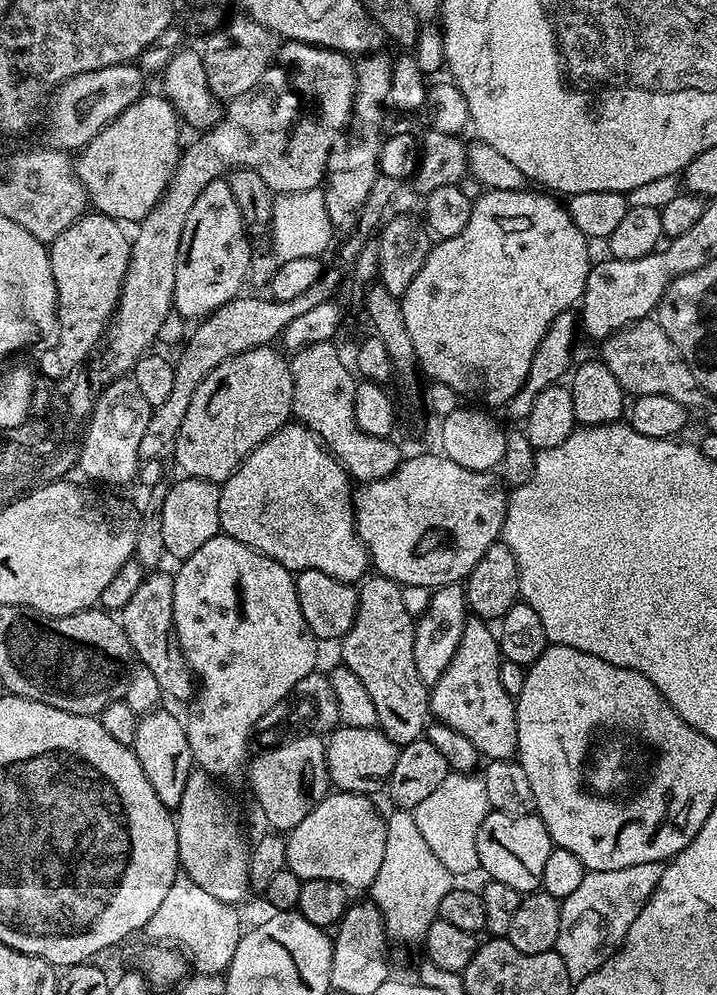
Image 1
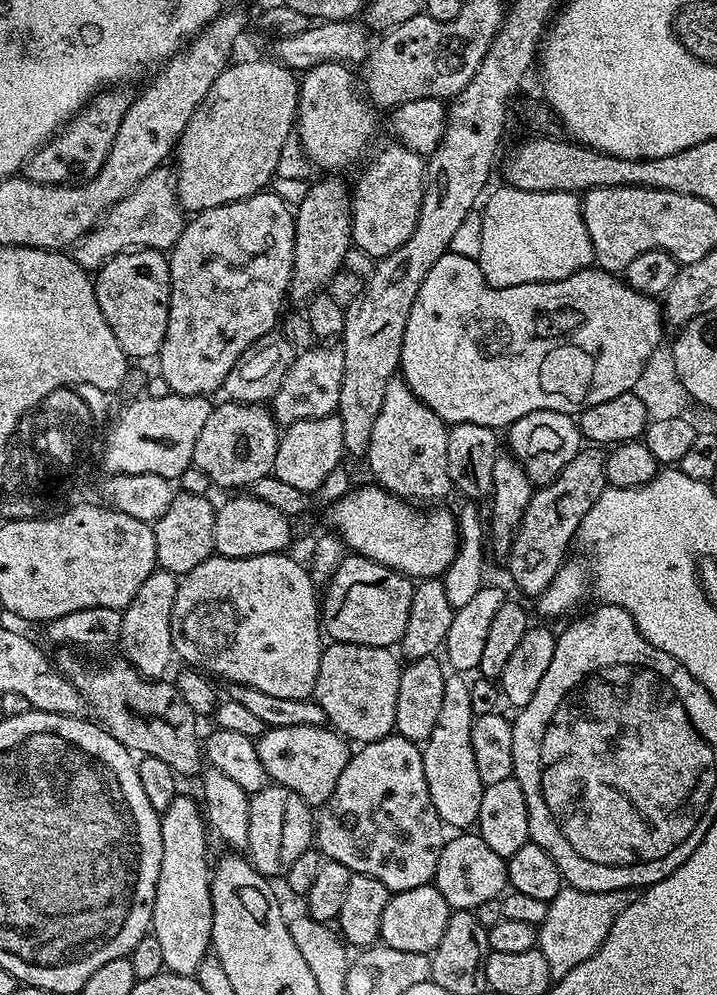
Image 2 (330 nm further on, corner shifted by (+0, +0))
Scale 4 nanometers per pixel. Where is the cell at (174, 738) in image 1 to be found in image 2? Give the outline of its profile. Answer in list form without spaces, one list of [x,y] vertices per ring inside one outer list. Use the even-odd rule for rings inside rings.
[[[178,794],[174,798],[174,802],[170,802],[170,806],[168,806],[164,812],[160,813],[160,833],[162,834],[162,866],[160,867],[158,886],[154,894],[154,910],[152,911],[150,935],[154,938],[158,938],[162,949],[162,962],[167,971],[178,974],[179,976],[195,977],[199,967],[202,966],[204,958],[209,955],[212,946],[212,878],[210,875],[210,860],[208,864],[208,836],[210,837],[210,828],[205,821],[205,815],[201,805],[197,803],[197,801],[195,804],[190,797],[184,796],[184,794]]]

